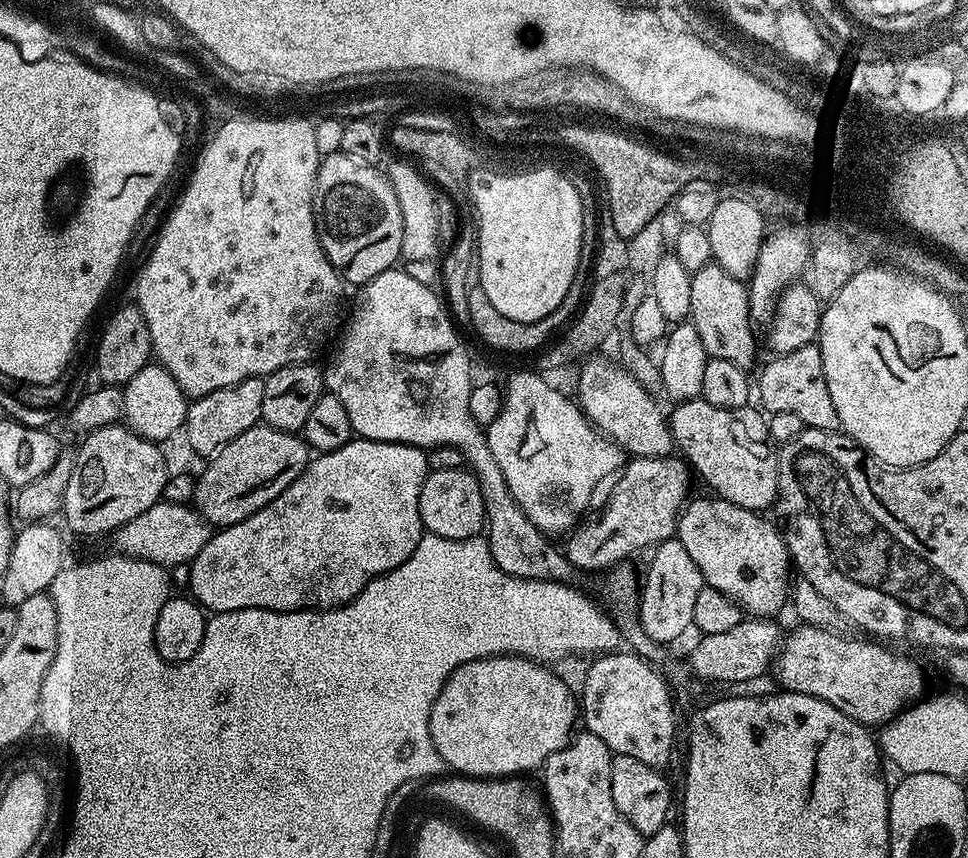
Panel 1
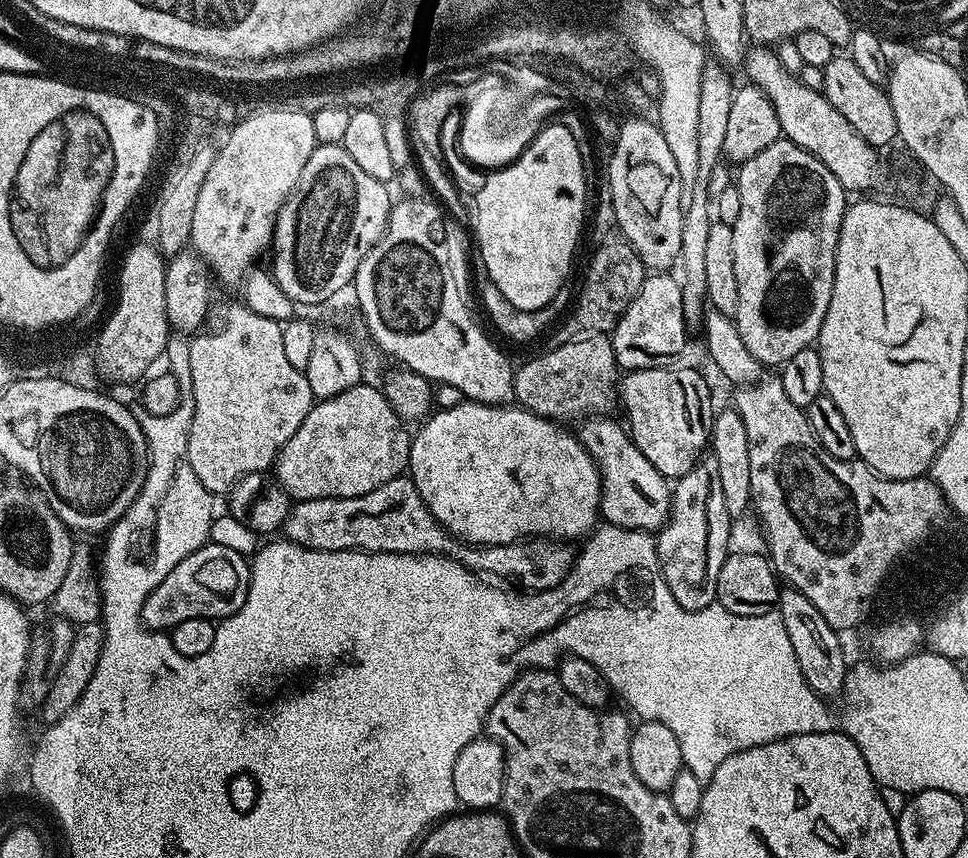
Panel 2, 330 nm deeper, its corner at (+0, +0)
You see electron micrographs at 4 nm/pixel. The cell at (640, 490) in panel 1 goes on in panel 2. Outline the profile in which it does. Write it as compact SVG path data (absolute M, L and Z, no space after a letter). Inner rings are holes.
M404 474L370 490L370 494L293 503L284 520L282 532L287 539L304 548L317 548L327 552L355 550L407 556L449 556L481 577L495 578L497 581L513 580L517 589L528 592L545 592L558 586L568 577L574 563L574 552L568 549L571 547L556 538L528 538L514 544L483 546L461 542L437 522L434 514L430 514L414 482Z

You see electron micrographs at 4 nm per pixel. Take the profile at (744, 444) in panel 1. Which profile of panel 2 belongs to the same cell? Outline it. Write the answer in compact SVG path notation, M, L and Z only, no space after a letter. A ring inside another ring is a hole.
M669 366L666 368L647 368L646 370L638 370L633 368L625 371L618 380L618 400L624 403L624 416L626 421L626 431L632 437L634 446L638 446L638 450L642 450L642 454L646 454L646 458L650 462L650 466L654 466L654 470L658 470L666 478L679 478L694 467L697 460L700 459L702 453L709 447L710 444L710 424L706 419L704 421L704 403L708 400L708 384L704 380L700 380L700 376L692 368L676 368L680 366Z

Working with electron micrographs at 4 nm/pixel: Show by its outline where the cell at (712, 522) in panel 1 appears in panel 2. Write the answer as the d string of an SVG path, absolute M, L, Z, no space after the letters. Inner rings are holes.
M592 414L578 431L578 439L588 449L596 467L600 469L600 516L609 524L616 524L620 528L633 528L639 532L655 533L663 528L668 521L668 513L672 510L672 488L666 477L634 446L632 437L628 435L625 425L619 419L611 420L608 414Z

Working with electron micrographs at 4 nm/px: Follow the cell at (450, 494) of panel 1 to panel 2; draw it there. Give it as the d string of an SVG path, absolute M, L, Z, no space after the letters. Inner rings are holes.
M465 402L453 408L433 411L419 425L419 428L420 433L412 436L407 471L410 473L410 478L422 498L422 502L426 502L430 514L434 514L437 522L461 541L473 546L514 544L525 538L563 538L565 541L573 542L572 540L578 539L577 541L579 541L581 538L587 537L597 527L600 516L600 469L596 467L596 461L592 459L588 449L573 433L571 436L564 429L567 427L561 426L557 421L548 420L546 417L532 412L529 408Z

